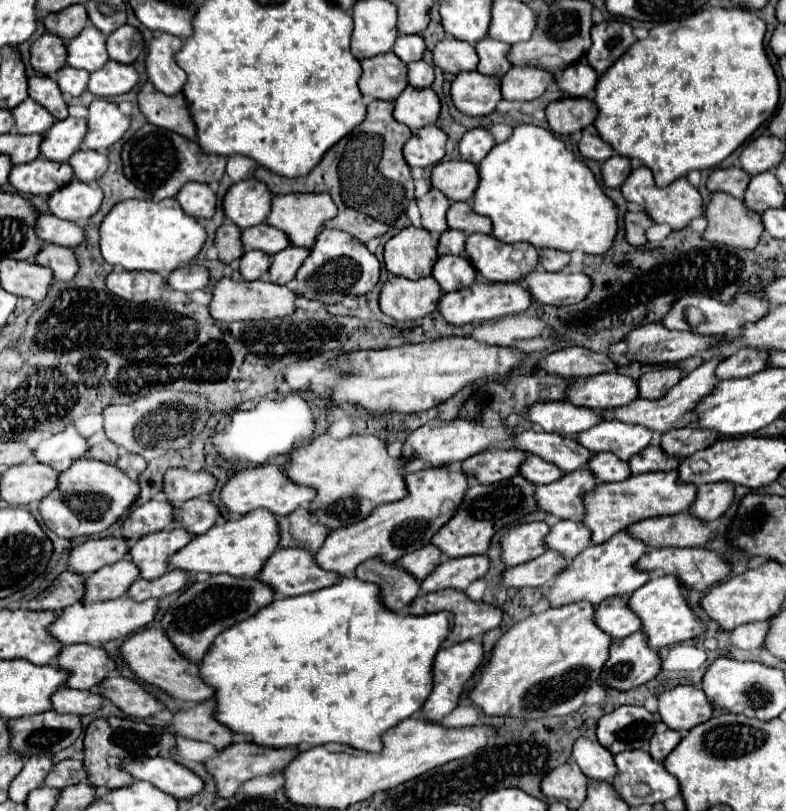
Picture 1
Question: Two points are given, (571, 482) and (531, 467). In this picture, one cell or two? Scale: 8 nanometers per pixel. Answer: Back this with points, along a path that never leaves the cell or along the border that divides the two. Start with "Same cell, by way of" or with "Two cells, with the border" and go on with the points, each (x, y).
Two cells, with the border (534, 486), (554, 483), (557, 479), (560, 479), (564, 475), (564, 472)

